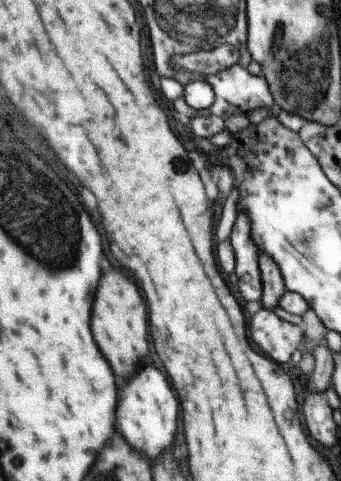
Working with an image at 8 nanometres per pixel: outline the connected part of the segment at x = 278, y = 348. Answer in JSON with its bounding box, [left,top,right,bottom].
[252,309,302,363]

